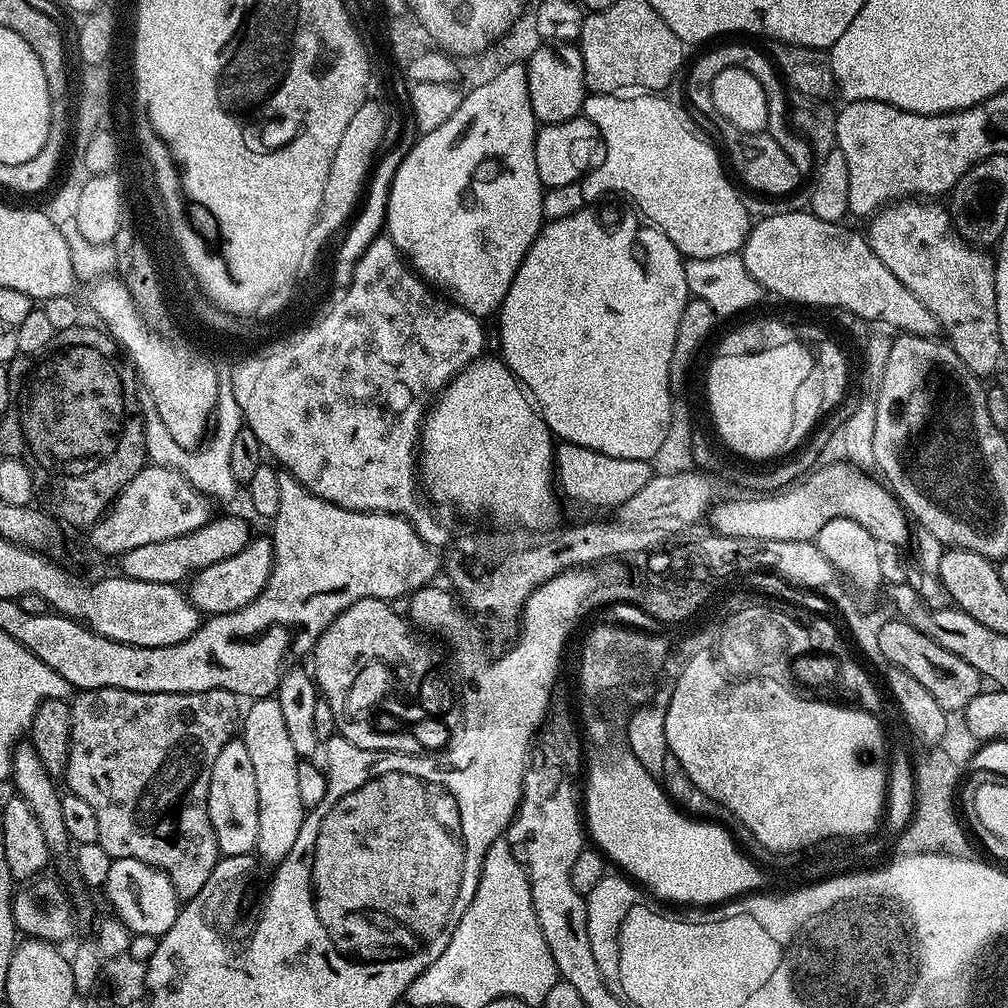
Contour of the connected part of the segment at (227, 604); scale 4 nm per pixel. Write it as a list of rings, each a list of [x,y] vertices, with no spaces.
[[[267,535],[260,536],[257,540],[256,537],[249,539],[245,548],[238,550],[238,554],[234,554],[234,558],[214,562],[195,573],[186,588],[188,598],[201,614],[208,616],[242,610],[242,606],[254,602],[254,598],[258,598],[258,594],[262,594],[262,590],[270,578],[273,562],[272,541]]]

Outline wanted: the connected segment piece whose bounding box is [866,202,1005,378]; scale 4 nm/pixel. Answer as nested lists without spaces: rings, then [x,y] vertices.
[[[893,202],[880,209],[867,221],[868,245],[882,258],[886,270],[934,314],[940,323],[940,332],[952,345],[954,354],[966,362],[966,370],[987,378],[1005,355],[998,334],[998,302],[996,301],[996,262],[987,251],[967,244],[952,224],[952,213],[940,202]]]

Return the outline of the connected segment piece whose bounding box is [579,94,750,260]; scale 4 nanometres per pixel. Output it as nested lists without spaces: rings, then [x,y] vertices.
[[[660,94],[585,95],[583,115],[598,126],[606,146],[603,162],[579,181],[585,201],[599,201],[607,197],[604,196],[607,192],[625,192],[633,200],[631,203],[638,209],[639,215],[664,232],[666,238],[674,242],[680,255],[689,260],[739,253],[750,231],[750,219],[747,206],[736,193],[737,185],[728,181],[729,173],[726,168],[724,173],[719,154],[684,125],[675,106],[664,98]]]

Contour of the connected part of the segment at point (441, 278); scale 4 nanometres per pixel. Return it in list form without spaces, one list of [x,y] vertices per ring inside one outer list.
[[[524,64],[506,66],[506,70],[502,70],[502,74],[498,74],[498,78],[486,82],[486,86],[471,89],[467,94],[469,96],[465,100],[463,97],[457,103],[454,114],[450,114],[450,118],[446,118],[446,122],[442,122],[442,126],[438,126],[438,130],[423,133],[406,154],[405,160],[393,178],[392,189],[389,191],[386,234],[394,242],[400,255],[414,269],[417,276],[423,278],[433,289],[439,290],[445,297],[454,298],[455,304],[460,308],[465,308],[467,312],[475,316],[487,318],[491,312],[492,315],[499,313],[500,304],[506,298],[506,290],[510,290],[510,282],[514,282],[514,274],[518,274],[518,266],[522,266],[522,258],[526,258],[534,238],[545,223],[542,202],[546,189],[538,178],[538,162],[534,158],[538,121],[530,106],[527,67]]]

